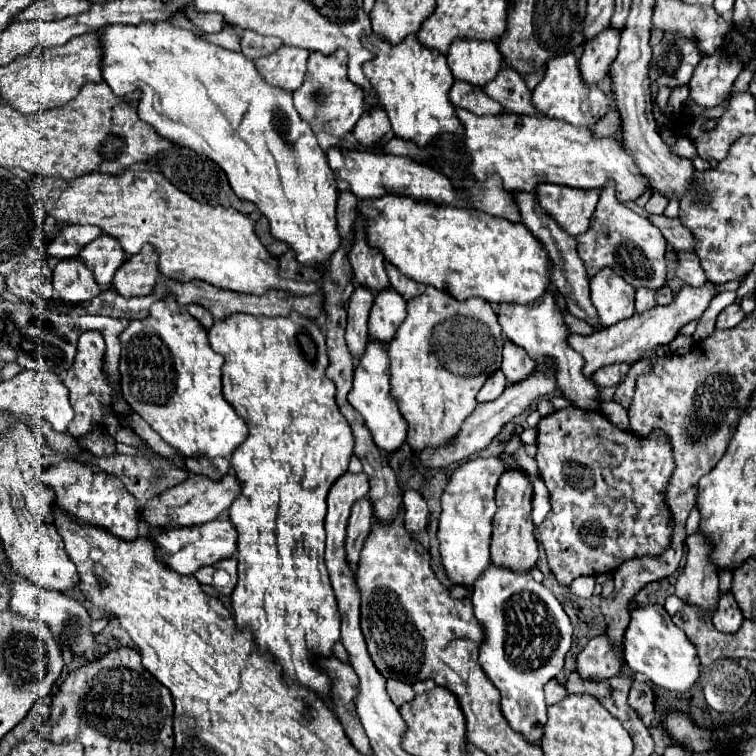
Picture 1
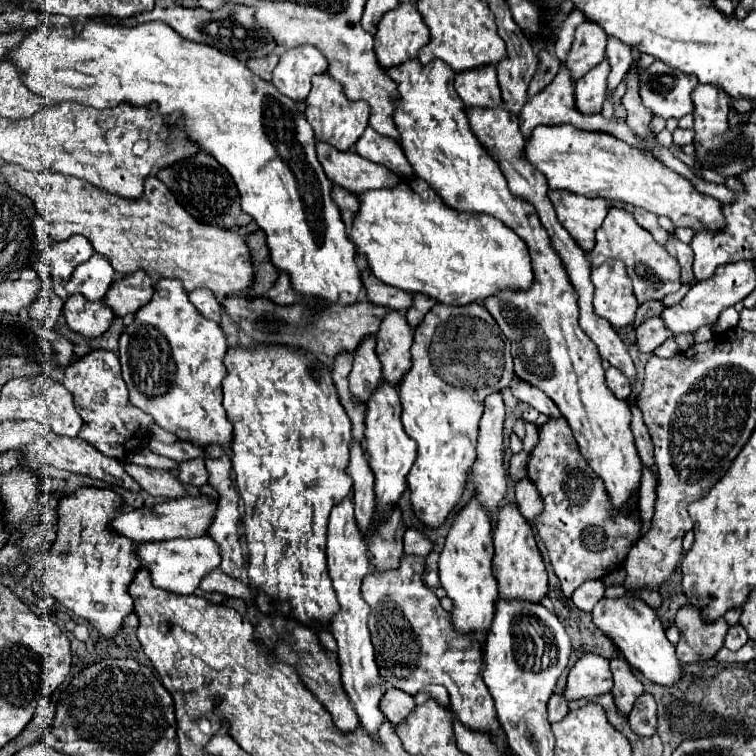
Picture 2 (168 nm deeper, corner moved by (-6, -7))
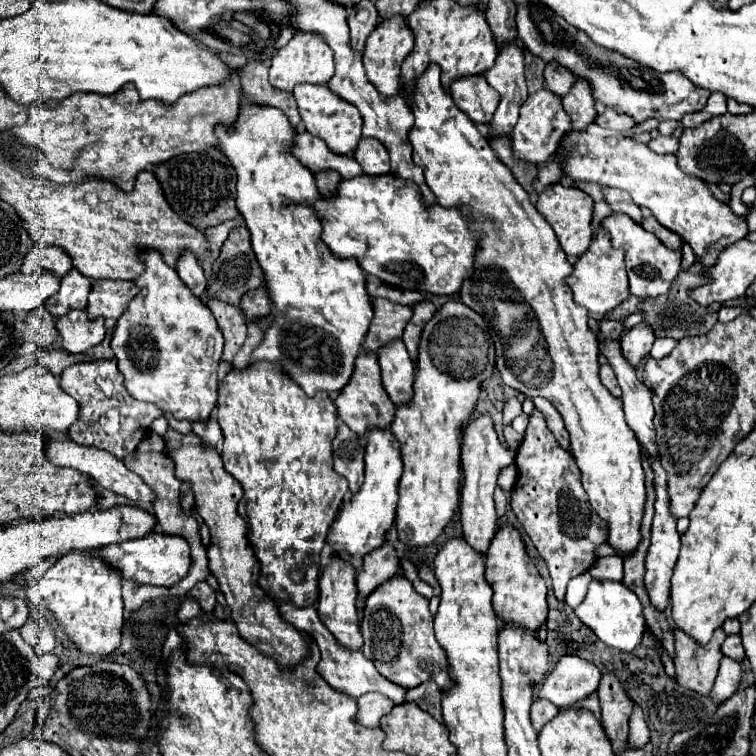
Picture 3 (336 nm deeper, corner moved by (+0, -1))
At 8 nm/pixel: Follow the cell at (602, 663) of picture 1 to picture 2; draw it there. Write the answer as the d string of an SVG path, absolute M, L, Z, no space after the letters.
M586 653L570 669L566 689L562 695L566 701L578 701L610 693L610 689L612 689L612 677L608 661L600 655Z

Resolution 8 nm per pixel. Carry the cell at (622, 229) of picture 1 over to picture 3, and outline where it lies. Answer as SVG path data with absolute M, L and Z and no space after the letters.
M612 213L610 217L606 217L602 221L602 229L610 235L610 243L614 249L622 247L626 251L626 269L628 269L628 279L630 279L630 293L634 297L646 299L646 297L658 297L658 295L668 293L672 281L680 273L680 259L682 259L680 251L672 251L672 249L664 247L662 241L656 239L656 235L648 233L644 227L640 227L638 223L628 219L628 215Z

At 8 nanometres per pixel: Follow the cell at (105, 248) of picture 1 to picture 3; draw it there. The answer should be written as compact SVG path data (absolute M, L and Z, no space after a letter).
M68 271L60 281L60 291L48 299L48 311L58 319L68 313L68 309L84 309L88 301L88 291L92 287L92 279L80 275L80 271Z

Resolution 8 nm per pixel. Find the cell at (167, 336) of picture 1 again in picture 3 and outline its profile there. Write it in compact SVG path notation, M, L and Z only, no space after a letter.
M148 251L146 255L142 255L142 261L146 263L146 271L134 281L140 287L140 293L132 299L128 311L116 321L116 329L112 335L112 351L116 355L120 373L124 375L124 387L134 399L154 403L162 409L162 413L172 413L172 417L176 419L188 419L192 423L208 421L212 409L216 409L218 363L222 357L224 337L220 335L212 311L204 305L202 299L198 299L204 297L204 291L208 287L204 271L192 253L182 255L176 269L168 267L158 251Z

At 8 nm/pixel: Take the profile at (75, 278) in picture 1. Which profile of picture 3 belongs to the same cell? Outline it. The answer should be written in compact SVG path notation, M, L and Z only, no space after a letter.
M68 311L68 315L56 321L56 329L62 335L62 347L70 353L84 353L104 339L104 319L88 319L86 311Z

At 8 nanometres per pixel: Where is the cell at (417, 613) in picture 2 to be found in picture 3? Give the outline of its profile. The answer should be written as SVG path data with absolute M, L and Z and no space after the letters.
M394 575L376 587L376 591L372 591L364 603L360 621L364 635L362 653L374 663L380 675L392 679L392 683L400 683L406 689L412 689L424 681L434 681L442 691L448 691L448 687L452 687L448 657L434 637L428 599L416 593L404 575Z

